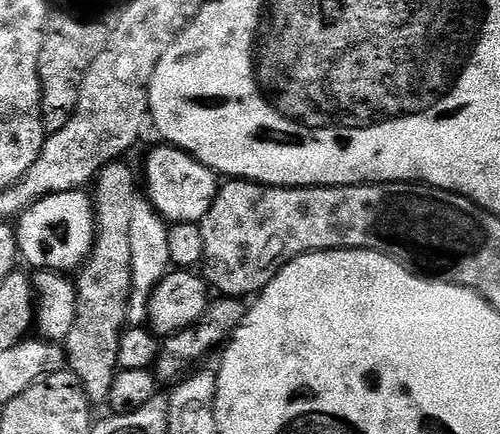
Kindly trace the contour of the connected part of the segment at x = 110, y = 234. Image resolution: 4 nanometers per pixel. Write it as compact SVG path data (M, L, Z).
M119 159L108 163L92 182L94 246L85 265L76 273L76 323L72 323L72 331L68 331L64 342L69 372L80 379L92 403L110 400L112 379L119 370L120 335L126 322L128 299L132 291L132 250L128 226L132 220L135 198L130 189L136 184L136 178L124 162Z

